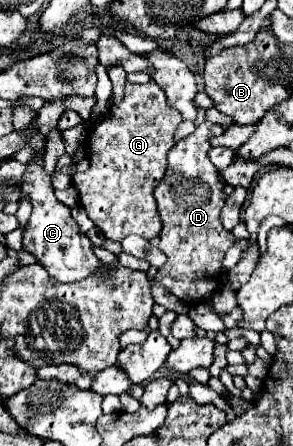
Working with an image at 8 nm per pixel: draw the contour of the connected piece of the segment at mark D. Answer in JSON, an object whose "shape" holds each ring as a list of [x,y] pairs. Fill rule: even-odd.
{"shape":[[[206,120],[196,126],[188,138],[180,140],[168,152],[166,176],[154,190],[158,214],[164,224],[158,248],[168,256],[166,264],[158,268],[156,280],[188,306],[198,304],[202,298],[218,290],[222,282],[222,258],[234,244],[234,236],[224,230],[220,222],[220,210],[226,200],[224,182],[220,182],[220,174],[208,158],[210,136],[218,136],[222,132],[222,126]]]}

